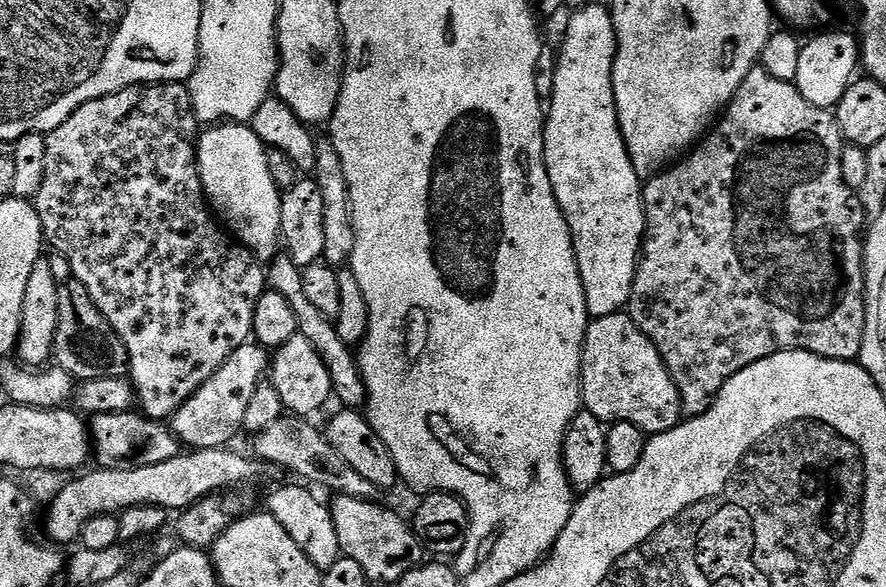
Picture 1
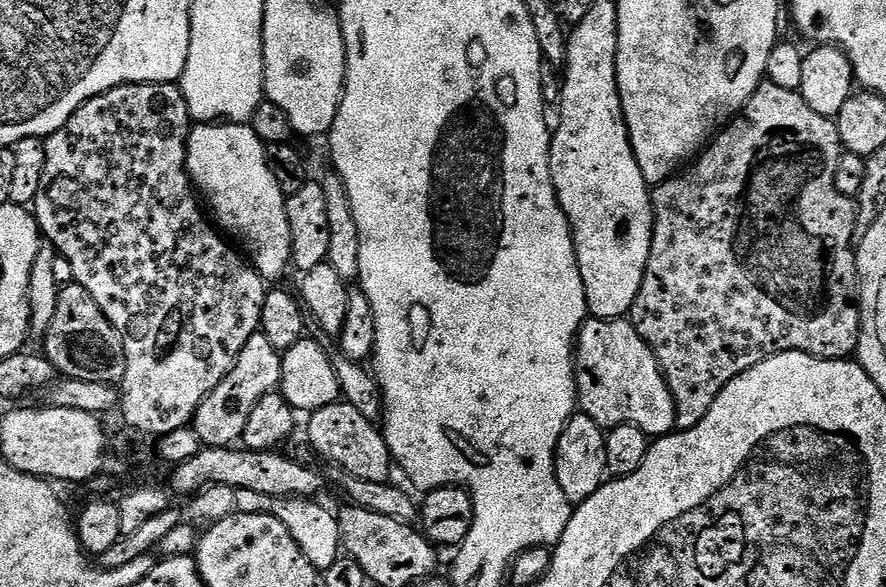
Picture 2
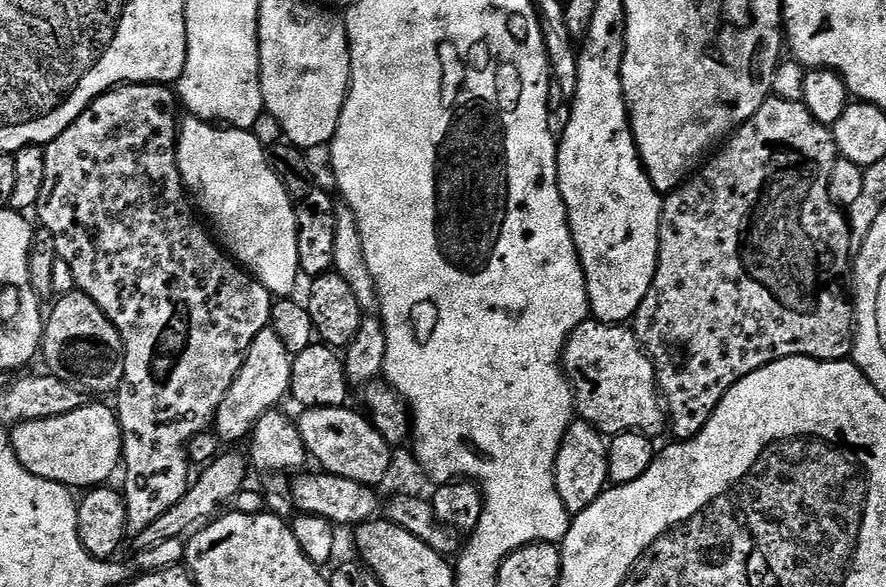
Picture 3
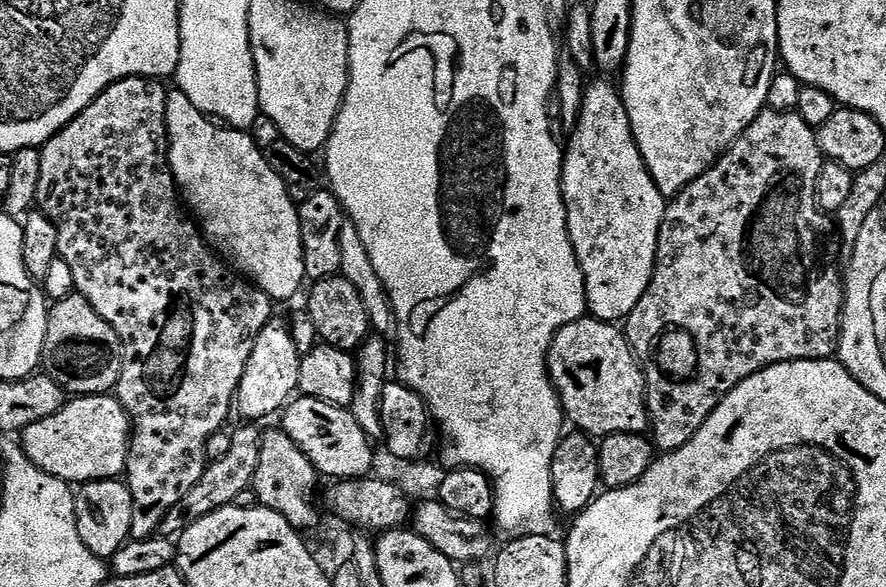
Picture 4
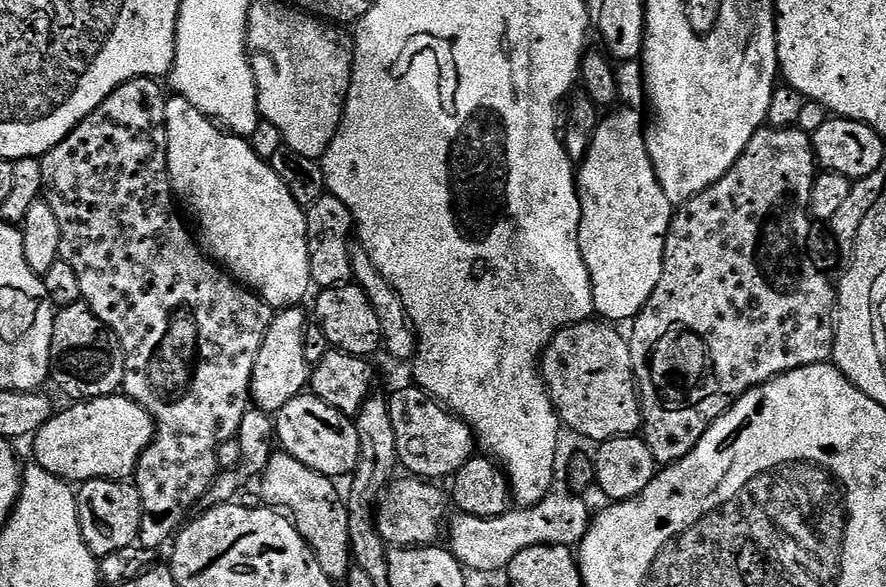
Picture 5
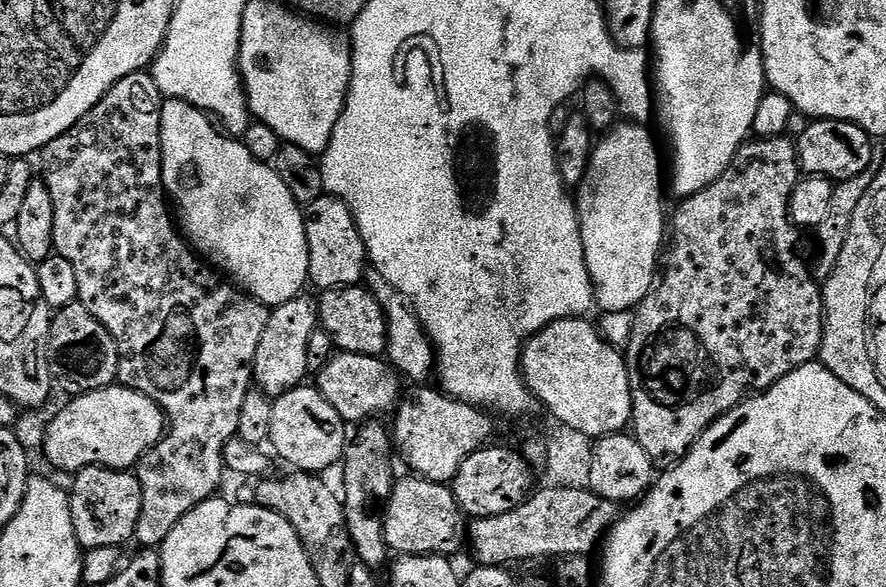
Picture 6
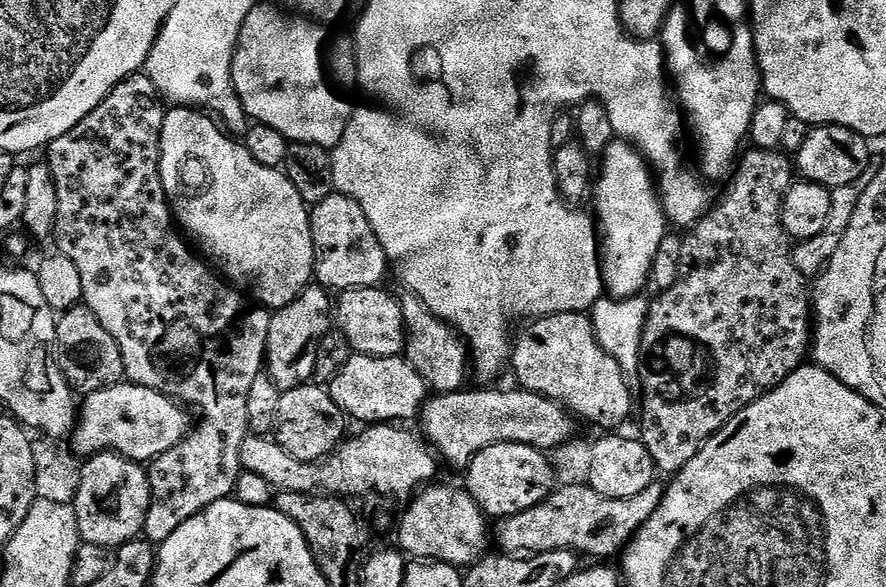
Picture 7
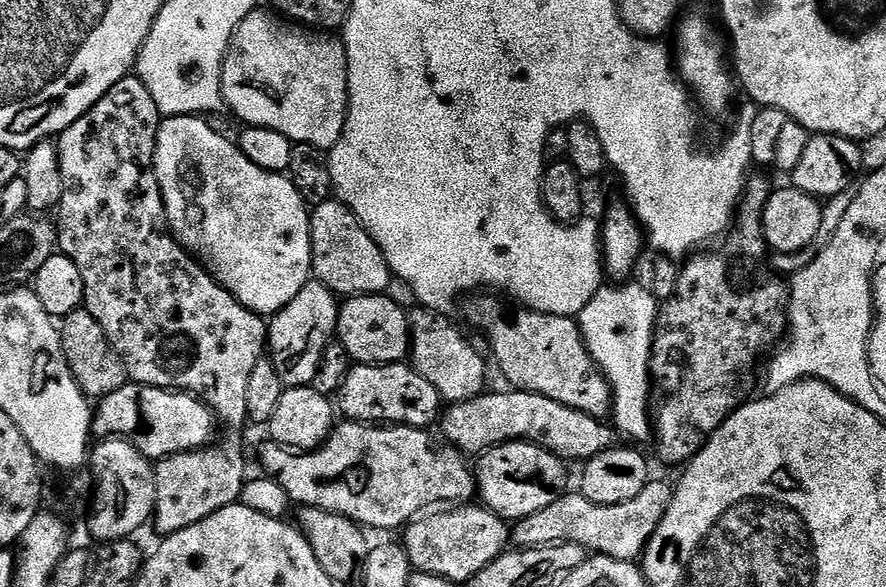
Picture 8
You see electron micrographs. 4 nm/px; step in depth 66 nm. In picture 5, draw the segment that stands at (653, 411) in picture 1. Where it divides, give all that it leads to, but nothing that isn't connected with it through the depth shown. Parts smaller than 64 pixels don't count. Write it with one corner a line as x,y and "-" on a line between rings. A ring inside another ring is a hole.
592,318
565,326
544,345
538,365
561,425
585,441
603,442
615,436
631,436
640,432
640,398
636,391
636,376
632,373
628,342
612,328
615,327
611,323
597,322

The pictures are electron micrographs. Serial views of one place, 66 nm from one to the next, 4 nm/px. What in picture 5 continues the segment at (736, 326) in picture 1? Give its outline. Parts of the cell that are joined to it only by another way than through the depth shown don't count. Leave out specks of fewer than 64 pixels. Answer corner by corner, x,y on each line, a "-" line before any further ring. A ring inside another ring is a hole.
761,127
750,138
746,150
734,162
734,166
718,182
702,190
685,204
673,211
672,221
668,223
668,233
664,239
664,261
662,278
654,286
654,294
642,306
642,310
631,321
632,336
627,337
632,373
636,376
636,391
640,398
640,432
642,439
650,450
657,465
667,466
676,463
706,434
706,430
727,408
732,407
740,396
750,388
765,384
783,372
789,372
802,366
825,363
832,354
832,339
836,333
834,313
836,310
836,288
828,281
828,264
824,261
824,240
816,233
817,221
813,220
808,209
808,195
812,192
812,183
818,175
816,153
812,151
809,133
800,131
799,127
774,128

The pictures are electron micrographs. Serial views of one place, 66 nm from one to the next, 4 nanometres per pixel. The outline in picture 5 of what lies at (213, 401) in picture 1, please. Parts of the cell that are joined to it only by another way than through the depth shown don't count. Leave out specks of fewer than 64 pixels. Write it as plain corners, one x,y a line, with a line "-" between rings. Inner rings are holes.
300,306
281,308
273,315
272,324
266,330
258,358
254,362
250,400
255,407
269,414
279,412
288,400
301,395
310,384
310,366
302,354
304,330
310,320
309,317
304,317
302,309

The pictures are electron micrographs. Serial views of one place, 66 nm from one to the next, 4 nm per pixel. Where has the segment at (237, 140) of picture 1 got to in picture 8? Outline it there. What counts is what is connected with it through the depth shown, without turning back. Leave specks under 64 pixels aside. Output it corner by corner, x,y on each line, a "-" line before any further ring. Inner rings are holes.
195,115
170,116
160,121
160,129
156,135
156,177
160,183
160,193
164,199
164,209
168,215
168,226
185,249
203,264
205,270
235,300
242,302
242,306
246,306
252,312
259,312
261,316
268,318
283,310
292,301
294,294
298,294
298,290
302,290
302,286
307,284
312,276
312,239
310,238
312,218
310,208
304,203
302,194
298,194
298,190
287,175
279,172
267,172
254,166
254,162
250,162
250,158
246,158
246,154
242,154
233,141
231,144
222,133
215,132
204,120
207,119

